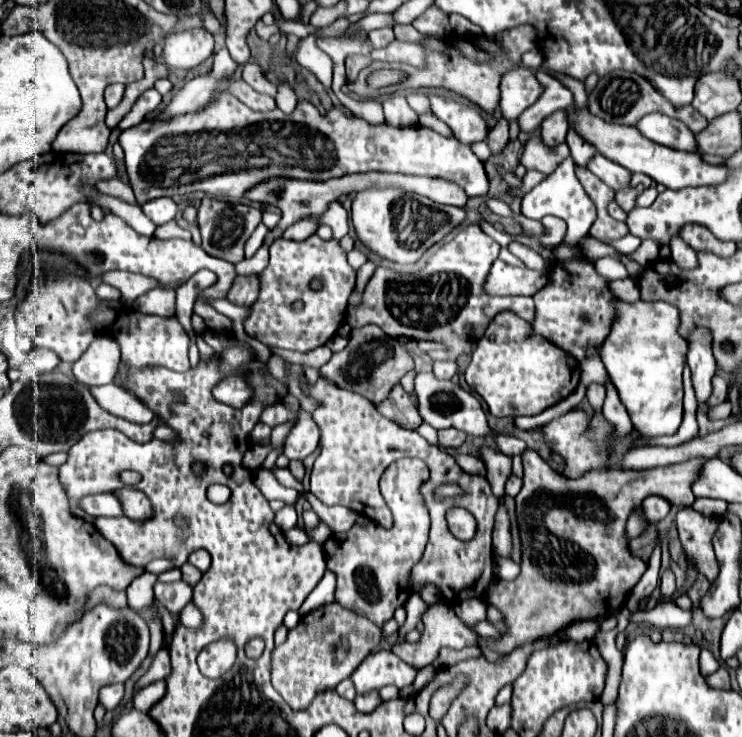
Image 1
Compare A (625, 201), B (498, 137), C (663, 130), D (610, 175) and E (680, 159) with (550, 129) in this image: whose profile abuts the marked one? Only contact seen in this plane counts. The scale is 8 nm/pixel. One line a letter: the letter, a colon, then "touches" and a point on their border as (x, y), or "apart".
A: apart
B: apart
C: apart
D: apart
E: touches (566, 118)

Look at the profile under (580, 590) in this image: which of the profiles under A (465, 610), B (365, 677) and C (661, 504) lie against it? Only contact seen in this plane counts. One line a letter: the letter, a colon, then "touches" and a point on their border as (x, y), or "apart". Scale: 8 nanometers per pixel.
A: touches (459, 617)
B: touches (404, 660)
C: touches (656, 495)

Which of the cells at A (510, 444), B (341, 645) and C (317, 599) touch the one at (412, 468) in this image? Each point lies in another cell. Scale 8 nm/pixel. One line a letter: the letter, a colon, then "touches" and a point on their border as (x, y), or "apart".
A: apart
B: touches (358, 614)
C: touches (336, 583)

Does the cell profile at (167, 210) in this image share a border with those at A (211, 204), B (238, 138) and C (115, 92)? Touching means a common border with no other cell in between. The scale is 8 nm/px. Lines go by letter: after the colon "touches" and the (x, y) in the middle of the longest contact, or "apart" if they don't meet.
A: apart
B: touches (155, 198)
C: apart

